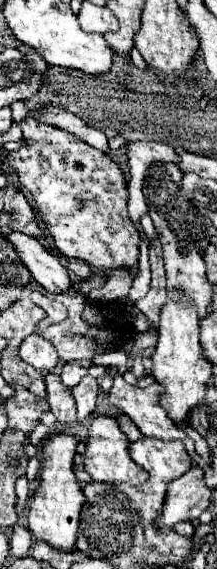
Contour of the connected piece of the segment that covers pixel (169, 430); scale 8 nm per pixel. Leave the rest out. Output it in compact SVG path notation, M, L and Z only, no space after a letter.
M119 373L113 377L113 381L115 383L109 391L109 401L119 411L129 415L143 435L157 439L181 439L191 455L191 439L187 439L183 431L179 431L175 423L167 419L167 411L163 411L159 405L159 397L164 391L162 385L154 382L141 389L137 385L129 385Z

